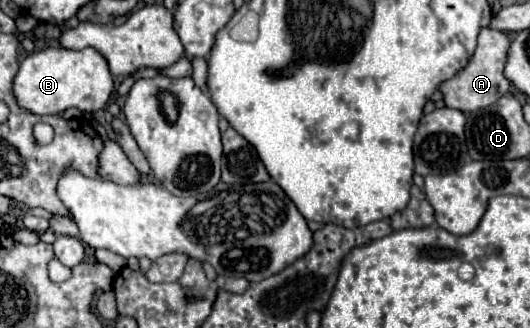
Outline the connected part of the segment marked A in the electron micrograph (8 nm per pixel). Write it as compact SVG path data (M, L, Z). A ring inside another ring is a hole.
M491 27L483 29L479 33L479 45L477 45L475 55L471 57L469 65L463 71L459 71L453 79L441 83L439 91L445 95L445 105L459 109L463 113L469 113L469 111L477 111L481 107L493 105L503 95L507 95L511 83L503 75L503 69L505 69L505 61L507 61L507 55L509 55L509 45L511 45L511 39L509 39L507 33L495 31Z

